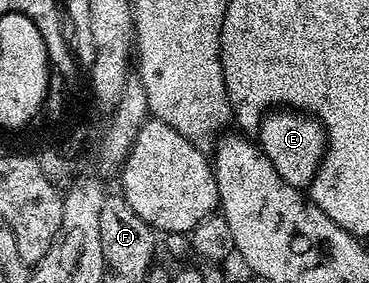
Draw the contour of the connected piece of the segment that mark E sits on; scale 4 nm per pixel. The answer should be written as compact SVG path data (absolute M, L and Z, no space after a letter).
M277 109L266 114L257 130L257 143L271 166L291 186L310 186L327 150L326 129L314 117L292 109Z

